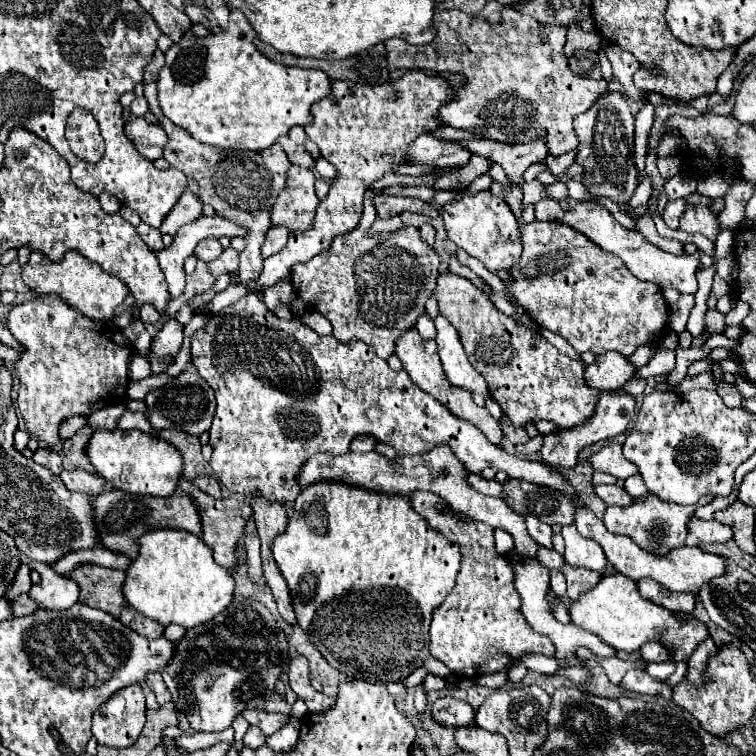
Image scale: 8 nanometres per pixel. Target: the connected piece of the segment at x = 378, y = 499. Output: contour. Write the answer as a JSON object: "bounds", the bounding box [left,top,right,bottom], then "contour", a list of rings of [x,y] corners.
{"bounds":[273,480,461,684],"contour":[[[321,480],[321,484],[311,484],[311,488],[303,488],[303,492],[297,496],[293,506],[293,516],[289,518],[287,530],[279,534],[273,540],[273,558],[285,576],[291,596],[293,596],[293,608],[297,614],[299,626],[309,636],[309,642],[325,656],[325,660],[337,668],[339,672],[347,674],[349,678],[387,684],[387,682],[399,682],[401,678],[409,676],[415,668],[419,668],[425,658],[429,656],[429,624],[431,624],[431,612],[449,596],[449,592],[455,586],[459,564],[461,564],[461,550],[453,546],[445,536],[439,536],[423,516],[419,516],[411,508],[409,496],[383,496],[383,492],[367,492],[365,488],[343,484],[343,482],[329,482]]]}

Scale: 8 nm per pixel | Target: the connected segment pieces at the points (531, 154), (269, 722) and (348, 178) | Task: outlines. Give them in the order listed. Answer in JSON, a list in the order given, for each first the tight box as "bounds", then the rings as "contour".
[{"bounds":[459,140,549,186],"contour":[[[469,140],[459,144],[469,148],[473,154],[487,156],[493,162],[501,164],[511,186],[521,186],[525,170],[533,164],[545,162],[545,158],[549,156],[545,140],[533,140],[531,144],[499,144],[497,140]]]},{"bounds":[241,710,289,736],"contour":[[[243,710],[241,716],[251,724],[257,726],[265,732],[265,736],[275,734],[277,730],[281,730],[285,724],[289,724],[289,714],[271,714],[265,710]]]},{"bounds":[211,70,455,312],"contour":[[[411,70],[405,76],[381,86],[335,80],[331,96],[313,104],[311,108],[315,122],[305,126],[307,138],[313,140],[319,146],[321,156],[337,168],[337,178],[331,184],[327,198],[317,206],[313,228],[307,232],[289,234],[285,248],[279,254],[265,258],[265,268],[259,276],[259,284],[237,282],[213,296],[211,312],[219,312],[235,304],[245,294],[255,294],[255,288],[267,290],[275,286],[281,278],[291,274],[293,264],[311,260],[313,256],[329,248],[331,240],[337,234],[355,230],[363,212],[363,192],[385,174],[409,164],[405,150],[411,140],[417,140],[419,136],[431,134],[437,128],[445,126],[439,120],[439,108],[443,108],[443,104],[449,104],[453,96],[455,90],[449,80],[437,74],[425,74],[421,70]]]}]

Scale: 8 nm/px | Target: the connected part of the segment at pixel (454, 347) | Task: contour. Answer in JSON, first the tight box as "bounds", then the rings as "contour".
{"bounds":[435,314,489,396],"contour":[[[437,314],[437,318],[435,318],[435,326],[437,326],[435,340],[439,346],[439,356],[441,356],[441,364],[443,364],[447,380],[453,386],[463,386],[471,392],[489,396],[485,380],[479,376],[479,372],[475,372],[475,368],[467,360],[465,348],[459,340],[459,334],[455,332],[455,326],[451,322],[447,322],[441,314]]]}

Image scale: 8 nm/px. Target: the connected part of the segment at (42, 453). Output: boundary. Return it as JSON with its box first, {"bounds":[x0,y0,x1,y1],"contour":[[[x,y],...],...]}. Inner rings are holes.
{"bounds":[33,446,62,476],"contour":[[[41,446],[39,450],[35,451],[33,454],[33,460],[37,462],[37,464],[43,464],[43,466],[47,466],[47,468],[51,468],[51,472],[55,474],[55,476],[59,476],[59,472],[62,472],[62,459],[58,453],[55,453],[47,446]]]}

